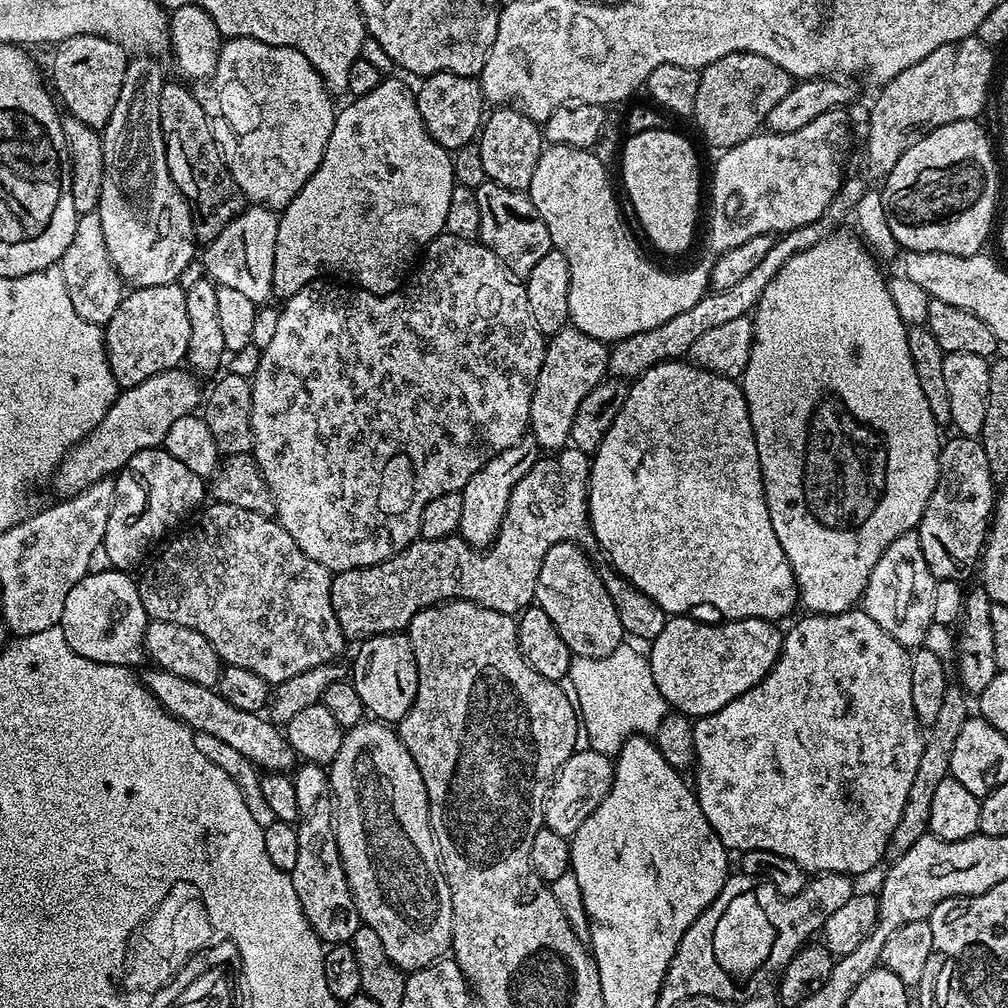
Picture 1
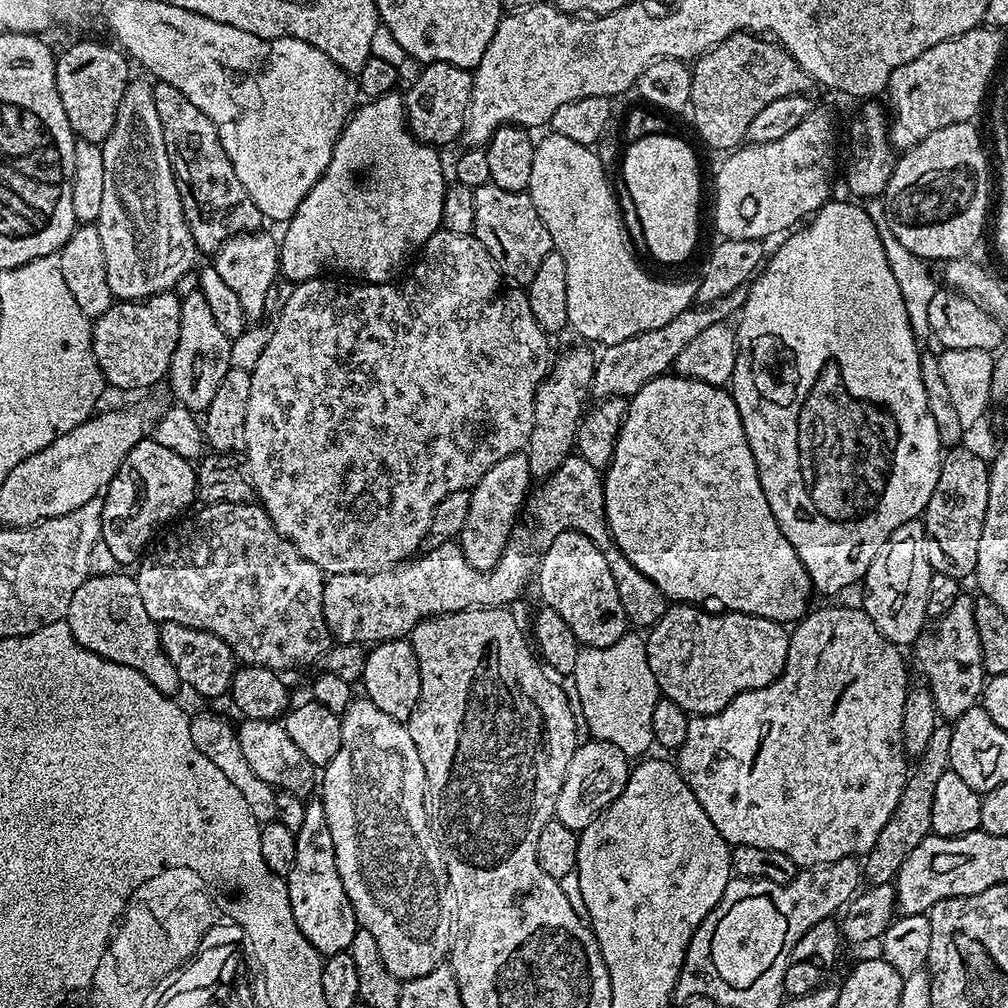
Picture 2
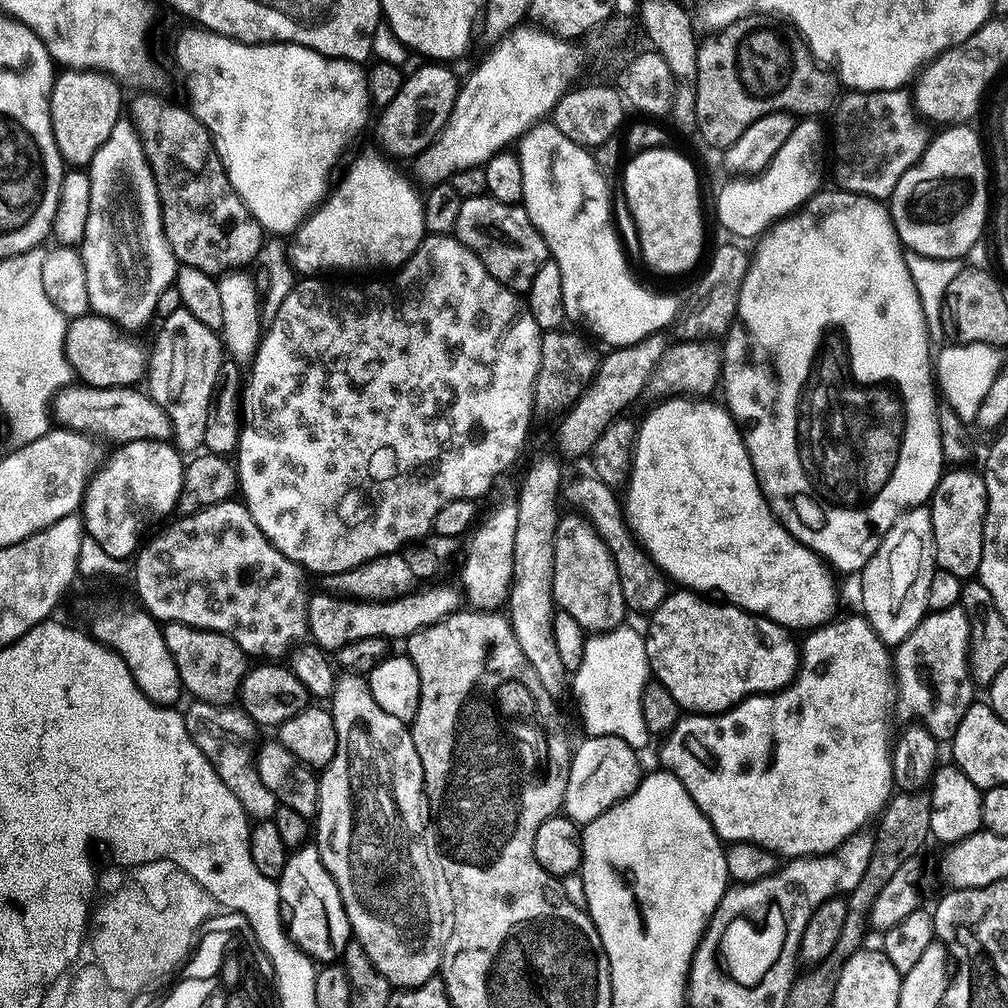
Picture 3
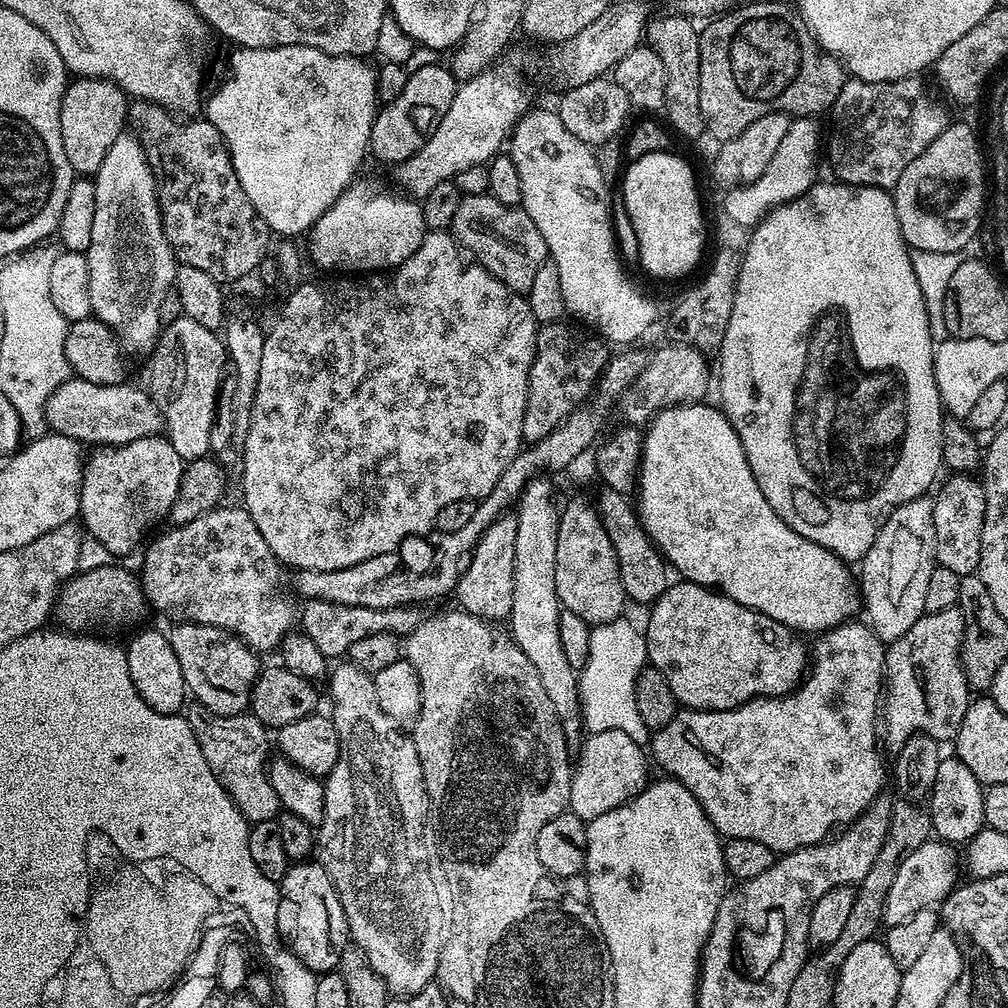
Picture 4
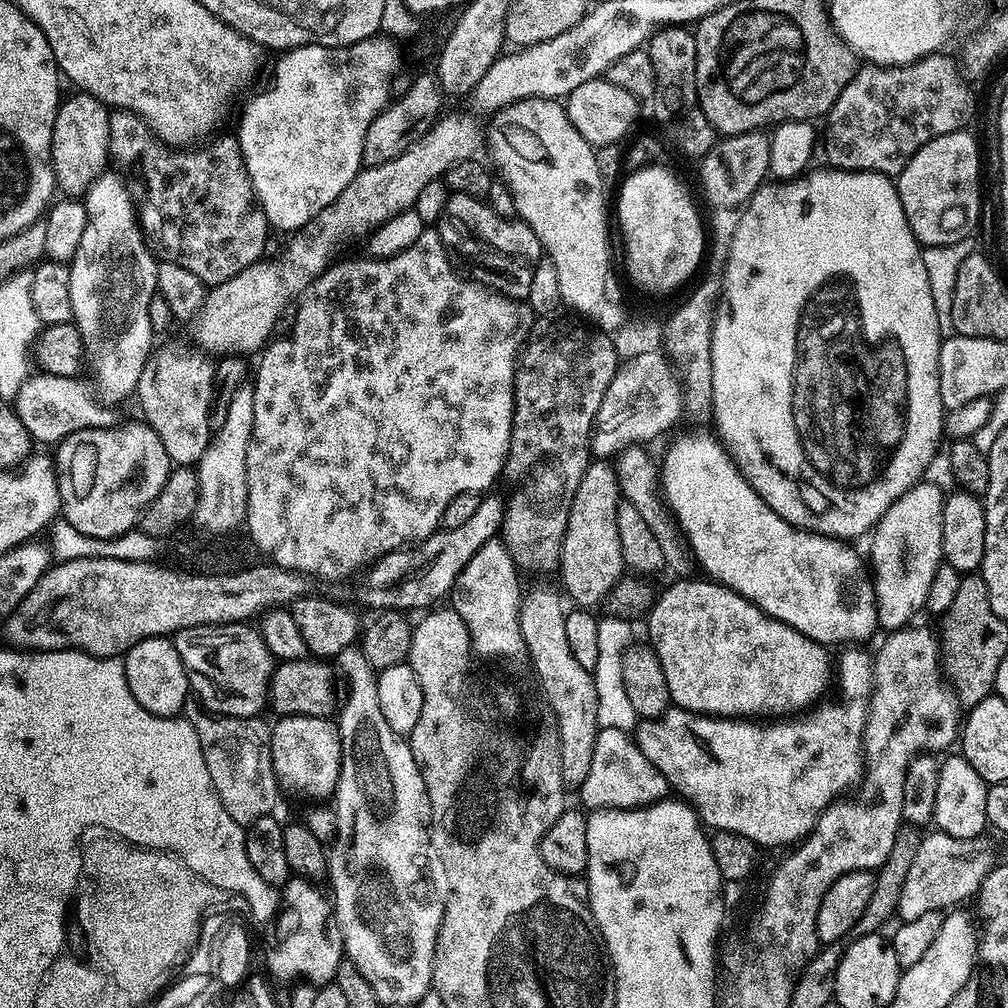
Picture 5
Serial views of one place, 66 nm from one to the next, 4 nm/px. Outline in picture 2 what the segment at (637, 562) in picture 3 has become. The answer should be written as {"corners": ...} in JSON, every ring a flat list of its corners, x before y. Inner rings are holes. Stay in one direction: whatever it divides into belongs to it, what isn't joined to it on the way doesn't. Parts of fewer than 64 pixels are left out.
{"corners":[[573,454,562,462,562,466,558,466,553,476,541,479,537,484,540,485,531,489,526,500,526,512,532,515,533,542,544,546,563,532,586,534,590,542,602,550,602,558,606,558,606,566,610,566,610,574,614,574,618,598,622,598,622,610,626,610,629,625,636,627,637,624,643,630,651,629,653,624,660,621,662,614,666,614,670,601,660,593,658,586,654,586,654,582,650,582,650,578,646,578,646,574,633,566,622,550,618,550,608,529,601,469,590,466,590,462,579,454]]}

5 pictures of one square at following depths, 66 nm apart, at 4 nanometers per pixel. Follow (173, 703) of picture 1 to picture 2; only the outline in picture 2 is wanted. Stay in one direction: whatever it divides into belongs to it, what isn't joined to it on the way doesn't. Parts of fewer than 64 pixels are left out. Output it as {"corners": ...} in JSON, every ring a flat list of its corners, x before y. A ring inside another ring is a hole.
{"corners":[[241,719,239,723,236,728,238,746,242,746,242,754,250,766,250,770,254,770,254,774,258,774,258,778,262,778,262,782,266,782,273,790,289,792,301,798,311,797,317,791,317,765,312,764,310,758,306,758,306,754,302,754,302,750,298,750,298,746,294,746,294,741,290,739,290,734,286,734,283,723,279,719]]}

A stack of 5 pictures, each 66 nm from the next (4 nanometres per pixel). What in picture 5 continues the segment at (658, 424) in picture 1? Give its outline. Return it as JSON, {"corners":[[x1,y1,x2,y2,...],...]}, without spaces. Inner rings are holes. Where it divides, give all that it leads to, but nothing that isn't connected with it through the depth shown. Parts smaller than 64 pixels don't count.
{"corners":[[715,431,684,432,674,437,664,452,664,461,659,461,658,473,664,503,674,517,693,561,704,567,705,577,734,590,766,614,825,646,868,642,864,640,878,632,880,619,876,609,876,587,872,584,865,557,863,560,852,549,851,543,807,532,805,528,796,528,778,518,778,514,762,502,750,482,746,482,744,475,736,469,732,455]]}

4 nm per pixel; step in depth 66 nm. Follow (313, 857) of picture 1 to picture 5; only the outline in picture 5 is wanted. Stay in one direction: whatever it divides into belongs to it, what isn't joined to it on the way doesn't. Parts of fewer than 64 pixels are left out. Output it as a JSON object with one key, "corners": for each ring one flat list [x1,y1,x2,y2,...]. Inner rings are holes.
{"corners":[[292,878,288,883,284,885,282,889,282,895,280,897,280,911,274,921,274,927,276,927,276,941,272,944,272,949,268,952,268,960,266,959,266,968,269,973,273,972,280,980,300,980,296,982,303,982,308,986,319,986,322,984,331,984,336,979,336,971,340,963,346,959,344,954,344,939,342,938,342,930,340,924,336,921,336,909,329,897,320,889,319,883,313,882,307,878]]}

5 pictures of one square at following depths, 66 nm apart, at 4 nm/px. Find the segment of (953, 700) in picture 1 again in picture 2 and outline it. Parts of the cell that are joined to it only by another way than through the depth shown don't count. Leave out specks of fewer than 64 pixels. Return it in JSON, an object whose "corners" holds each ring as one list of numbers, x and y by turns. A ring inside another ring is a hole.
{"corners":[[937,723,934,735,930,737,930,743,926,750,915,759,911,765,908,781,902,790,902,798,898,798,898,806,894,806,894,814,890,814,890,822,882,826,882,834,878,834,878,842,862,860,862,872,869,885,892,884,896,879,898,870,902,870,902,862,932,832,932,815,934,814,934,789,938,787,938,781,942,774,950,771,950,734,951,727,947,723]]}

